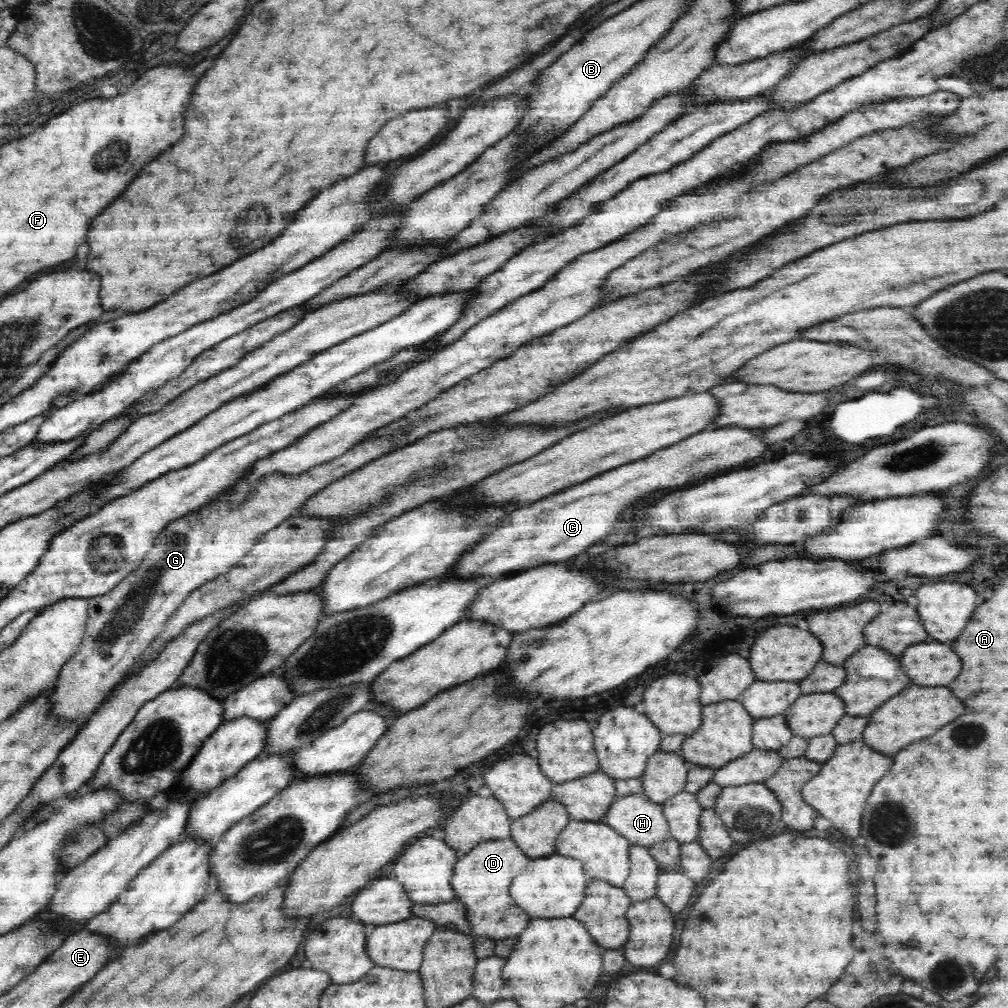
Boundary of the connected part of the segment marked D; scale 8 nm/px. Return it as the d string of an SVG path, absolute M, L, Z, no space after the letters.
M512 838L486 840L476 844L470 852L460 854L450 883L466 907L472 935L485 936L493 941L506 938L506 910L517 905L510 896L510 882L526 868L529 859Z

